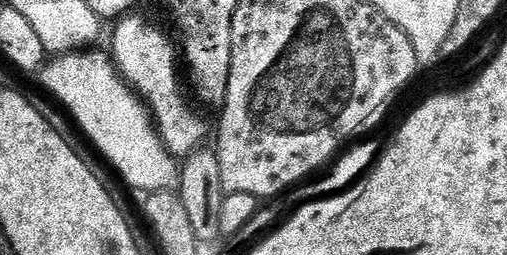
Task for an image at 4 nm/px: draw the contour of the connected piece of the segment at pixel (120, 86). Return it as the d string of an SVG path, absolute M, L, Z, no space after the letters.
M84 49L51 58L38 75L43 87L69 111L83 133L132 189L147 192L173 190L179 166L162 142L142 99L122 80L107 52Z

